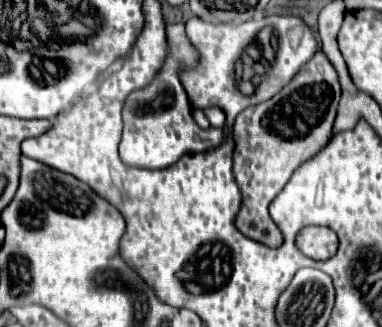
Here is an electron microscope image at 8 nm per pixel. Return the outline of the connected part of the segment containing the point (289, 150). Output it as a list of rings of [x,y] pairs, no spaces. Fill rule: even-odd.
[[[316,53],[294,79],[272,99],[244,109],[234,123],[234,177],[242,191],[242,205],[236,213],[236,229],[268,247],[282,243],[282,233],[268,215],[268,205],[284,189],[292,173],[316,155],[332,137],[332,123],[340,101],[340,83],[326,55]]]

